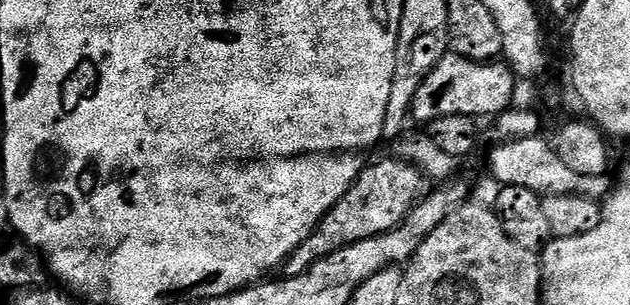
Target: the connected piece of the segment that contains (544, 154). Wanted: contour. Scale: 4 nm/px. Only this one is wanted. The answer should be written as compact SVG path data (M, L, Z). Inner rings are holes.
M537 135L534 137L518 137L515 139L504 139L492 149L492 154L488 157L488 169L492 172L492 177L497 181L497 186L503 187L509 185L510 187L526 187L526 191L532 191L537 194L541 199L545 197L557 197L558 195L570 195L571 193L576 197L588 197L589 200L599 202L601 199L607 198L610 193L610 184L608 185L609 178L607 176L595 177L594 175L577 175L574 171L570 171L570 167L566 167L566 163L562 163L562 159L558 159L555 148L551 144L548 145L543 141L543 136Z

